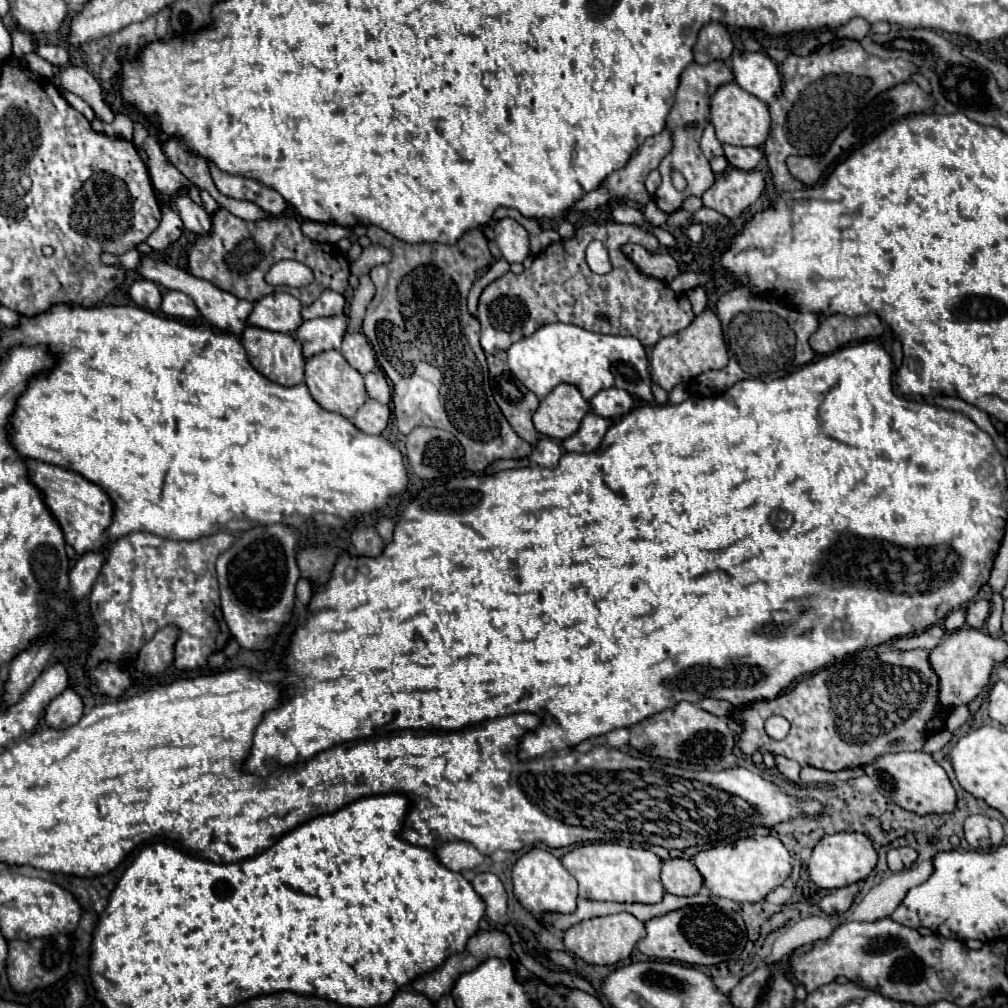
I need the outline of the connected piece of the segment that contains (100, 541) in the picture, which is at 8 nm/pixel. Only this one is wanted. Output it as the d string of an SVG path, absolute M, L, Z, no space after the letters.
M24 460L28 468L30 482L42 492L44 504L48 506L54 520L60 524L66 542L78 552L84 554L86 550L100 550L106 546L106 528L112 520L112 502L110 498L92 482L82 478L72 470L64 470L60 466L44 464L38 460Z

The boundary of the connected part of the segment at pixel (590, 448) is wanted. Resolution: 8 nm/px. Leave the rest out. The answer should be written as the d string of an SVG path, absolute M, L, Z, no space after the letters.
M586 414L586 418L580 424L580 430L576 434L572 434L570 438L562 440L562 448L566 452L580 452L580 454L594 452L600 446L610 424L612 422L608 418L602 418L596 414Z

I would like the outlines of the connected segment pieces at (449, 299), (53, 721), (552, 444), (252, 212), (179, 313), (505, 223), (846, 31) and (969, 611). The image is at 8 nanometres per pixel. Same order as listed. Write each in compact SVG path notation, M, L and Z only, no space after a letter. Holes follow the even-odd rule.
M368 226L368 234L366 234L366 236L368 236L376 246L388 248L388 250L392 252L392 260L390 260L390 262L380 264L380 266L374 266L374 268L370 270L370 278L372 278L372 282L376 284L376 296L374 296L374 300L370 302L368 310L366 310L366 318L364 318L364 324L362 324L362 332L366 334L368 342L372 344L372 348L374 348L374 352L376 352L376 358L378 358L382 370L386 372L386 376L388 376L388 378L392 380L392 384L394 384L394 388L392 388L392 390L394 390L392 402L394 402L394 418L396 418L398 430L400 430L404 436L408 436L410 430L414 430L414 428L418 428L418 426L440 428L440 430L452 432L454 438L458 438L458 442L460 442L460 444L464 446L464 450L466 450L466 462L464 462L466 470L470 470L470 472L474 472L474 474L484 472L486 466L490 466L492 462L496 462L496 460L500 460L500 458L524 458L524 456L528 456L530 450L532 450L532 446L530 446L526 440L522 440L522 438L510 428L510 424L506 422L506 418L502 416L498 404L496 404L494 398L492 398L492 390L490 390L490 382L488 382L488 366L486 366L484 350L482 350L482 346L480 346L480 342L478 342L480 324L478 324L478 320L472 318L472 316L468 314L468 310L466 310L466 296L468 296L468 290L470 290L472 282L476 280L476 276L478 276L478 272L480 272L482 268L486 268L486 266L492 264L492 254L490 254L490 250L488 250L488 240L486 240L486 236L484 236L480 230L470 230L470 232L466 232L466 234L460 238L460 242L456 242L456 244L452 244L452 246L446 246L446 244L420 244L420 246L406 244L406 242L394 238L392 234L388 234L386 230L382 230L382 228L378 228L378 226ZM428 350L432 350L436 358L426 358L426 356L422 354L422 352L428 352Z
M66 688L60 696L56 696L44 710L46 726L54 726L56 730L58 726L72 726L74 722L78 722L80 716L82 716L82 700L70 688Z
M542 438L538 440L538 444L534 446L532 454L528 456L532 464L536 466L546 466L546 468L554 468L558 464L562 456L562 448L556 440L550 440L550 438Z
M232 198L232 214L244 218L244 220L260 220L260 218L268 218L268 214L264 210L260 210L256 204L252 202L244 202L244 200L234 200Z
M166 290L162 296L162 312L172 316L172 318L180 318L180 320L194 320L198 316L198 308L194 304L194 300L178 290Z
M512 218L498 220L494 224L494 232L496 232L498 248L502 250L502 256L510 264L512 262L522 262L528 256L528 252L530 252L528 232L516 220L512 220Z
M854 18L846 26L838 28L840 38L852 38L852 40L862 40L868 32L870 32L870 26L862 18Z
M976 600L966 606L966 624L970 628L982 628L990 616L990 602L988 600Z

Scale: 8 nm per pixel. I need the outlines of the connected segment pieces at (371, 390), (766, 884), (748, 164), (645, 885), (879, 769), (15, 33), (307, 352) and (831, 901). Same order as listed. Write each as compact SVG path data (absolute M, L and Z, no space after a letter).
M370 372L370 374L364 376L364 382L366 382L366 392L368 392L368 396L372 400L376 400L380 404L388 404L390 402L390 388L388 388L386 376Z
M748 836L734 840L724 846L716 846L710 850L700 850L692 858L694 866L704 878L704 886L718 898L726 898L732 902L758 902L766 894L770 894L776 886L780 886L790 876L790 854L780 838L768 836Z
M724 144L722 148L724 148L726 160L738 170L754 170L762 158L762 154L756 148L740 148L730 144Z
M584 842L566 852L562 856L562 864L578 880L582 898L654 904L664 896L664 886L660 882L662 860L644 848L624 846L618 842Z
M924 752L886 754L886 756L878 758L876 762L864 766L864 772L870 776L870 780L880 790L886 784L892 784L892 790L890 790L892 802L908 812L926 816L926 814L948 814L948 812L956 810L954 786L952 786L948 774L944 772L944 768L938 766L930 754L924 754Z
M18 28L12 30L12 46L14 46L12 52L14 52L14 56L18 56L18 58L22 58L22 56L34 52L32 38L30 38L28 34L24 34L24 32L20 32Z
M346 314L302 322L296 330L296 338L302 344L304 360L310 360L322 350L334 350L336 346L340 346L346 326L348 326Z
M858 882L856 884L850 884L850 886L844 886L844 888L836 888L836 890L832 890L828 896L824 896L822 900L820 900L820 908L826 912L826 914L842 914L842 912L846 912L850 906L852 906L852 902L854 902L854 898L856 898L856 894L858 894Z

